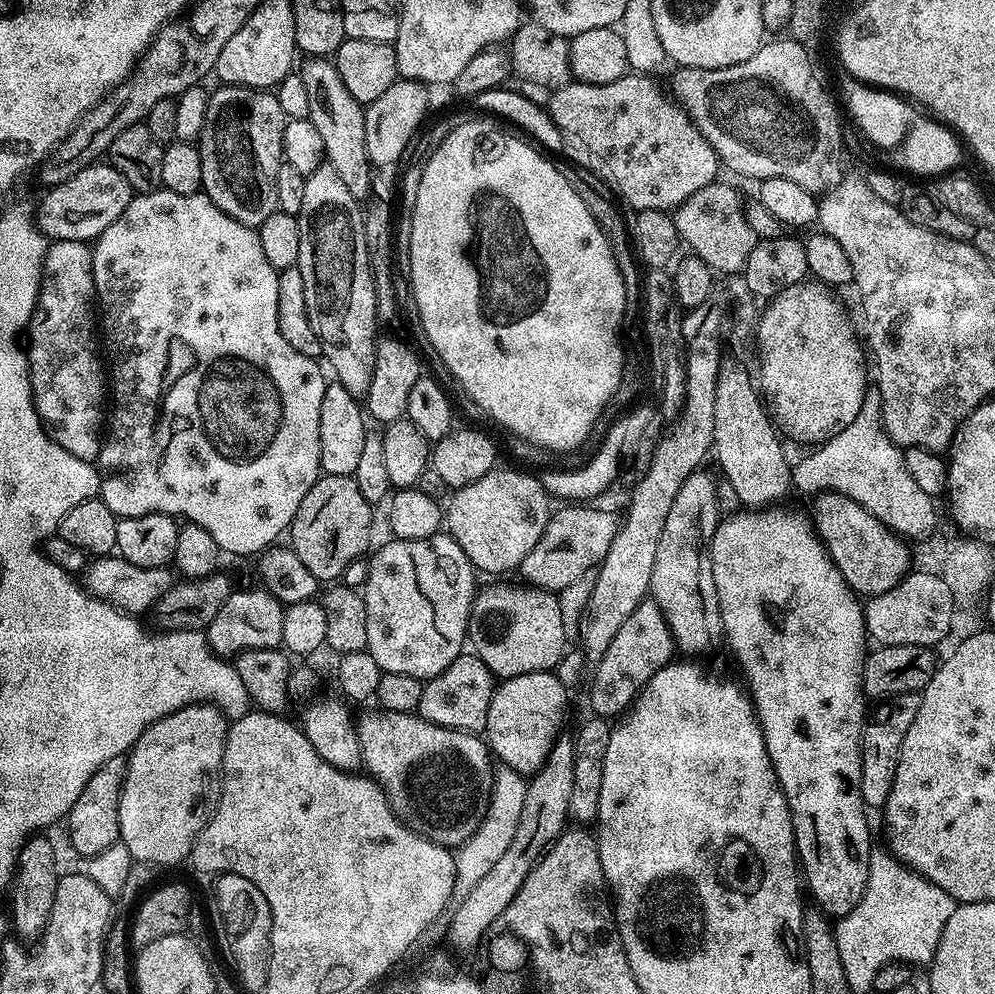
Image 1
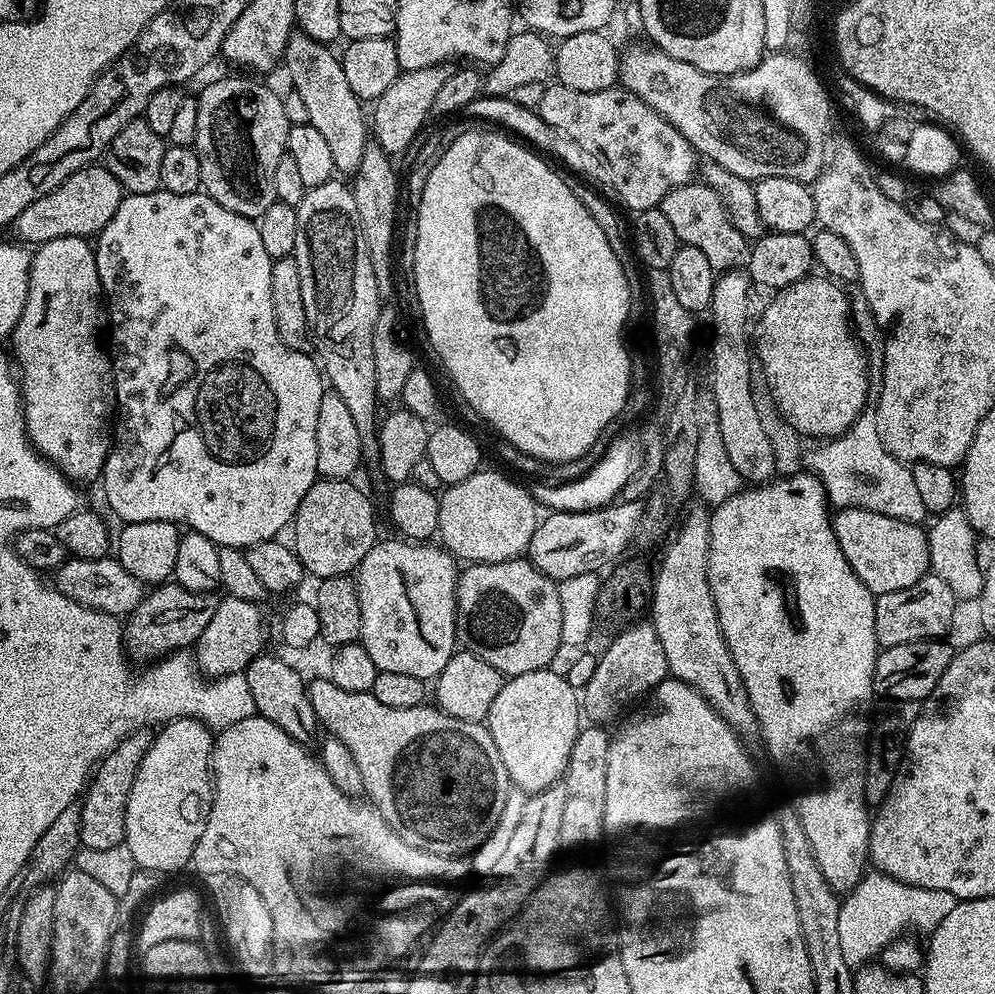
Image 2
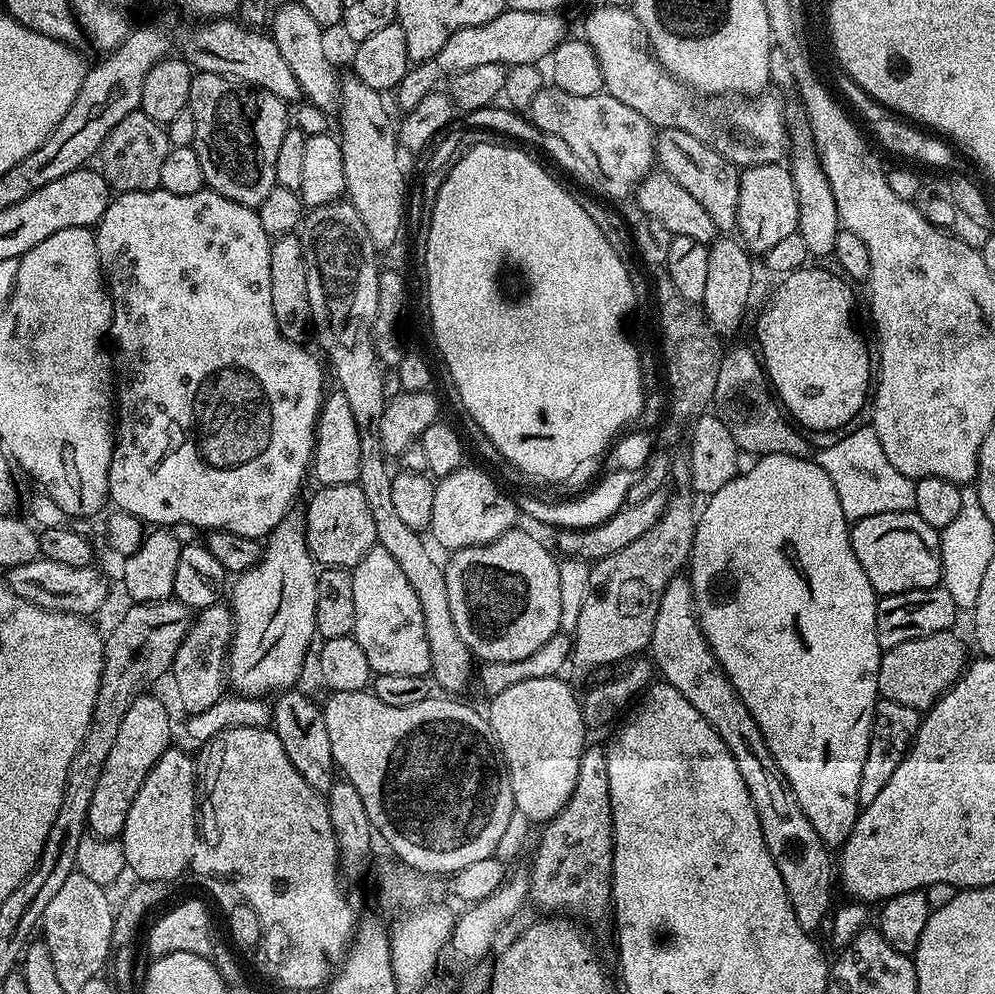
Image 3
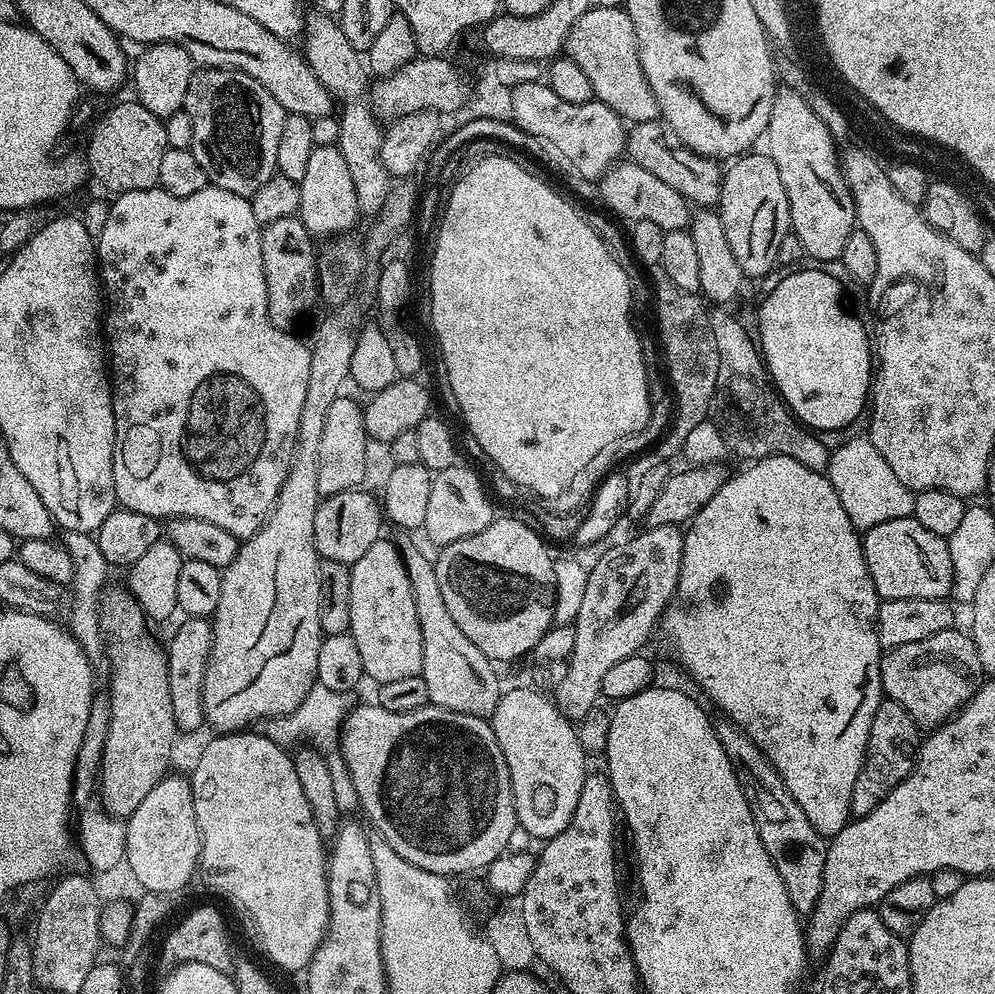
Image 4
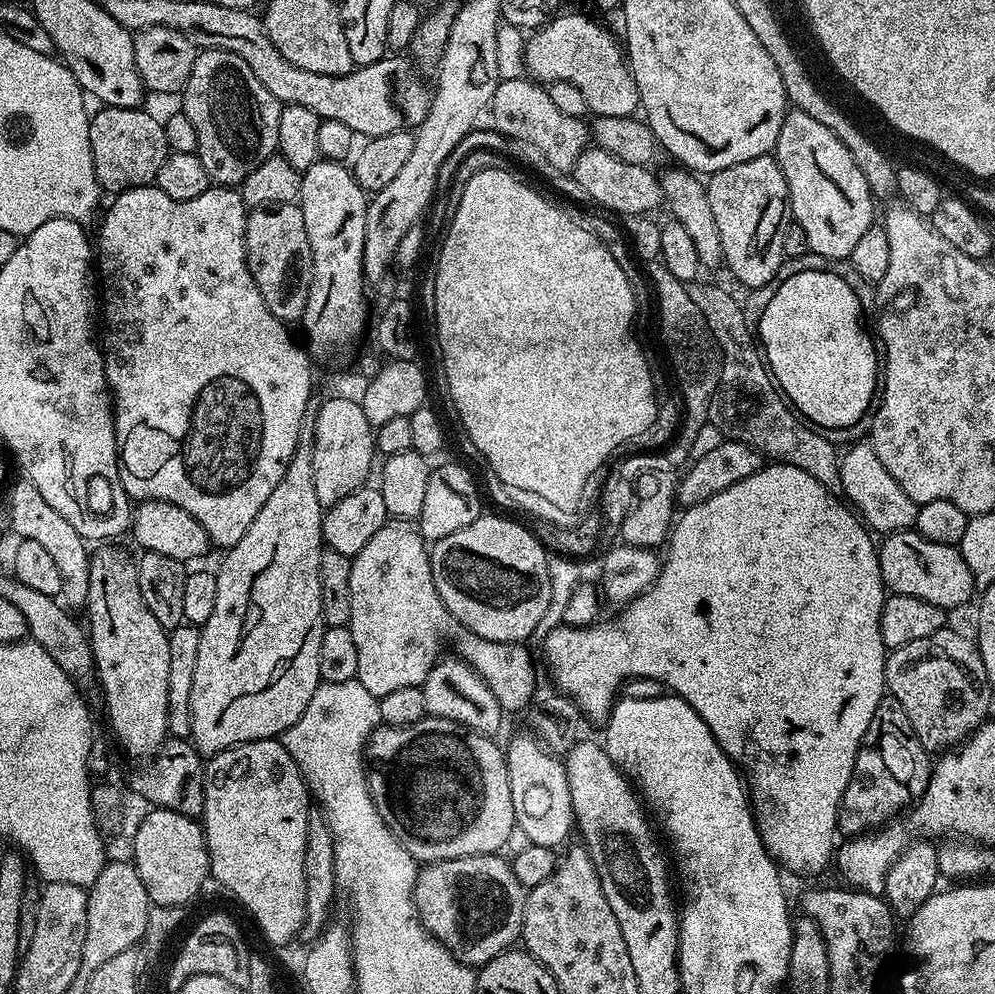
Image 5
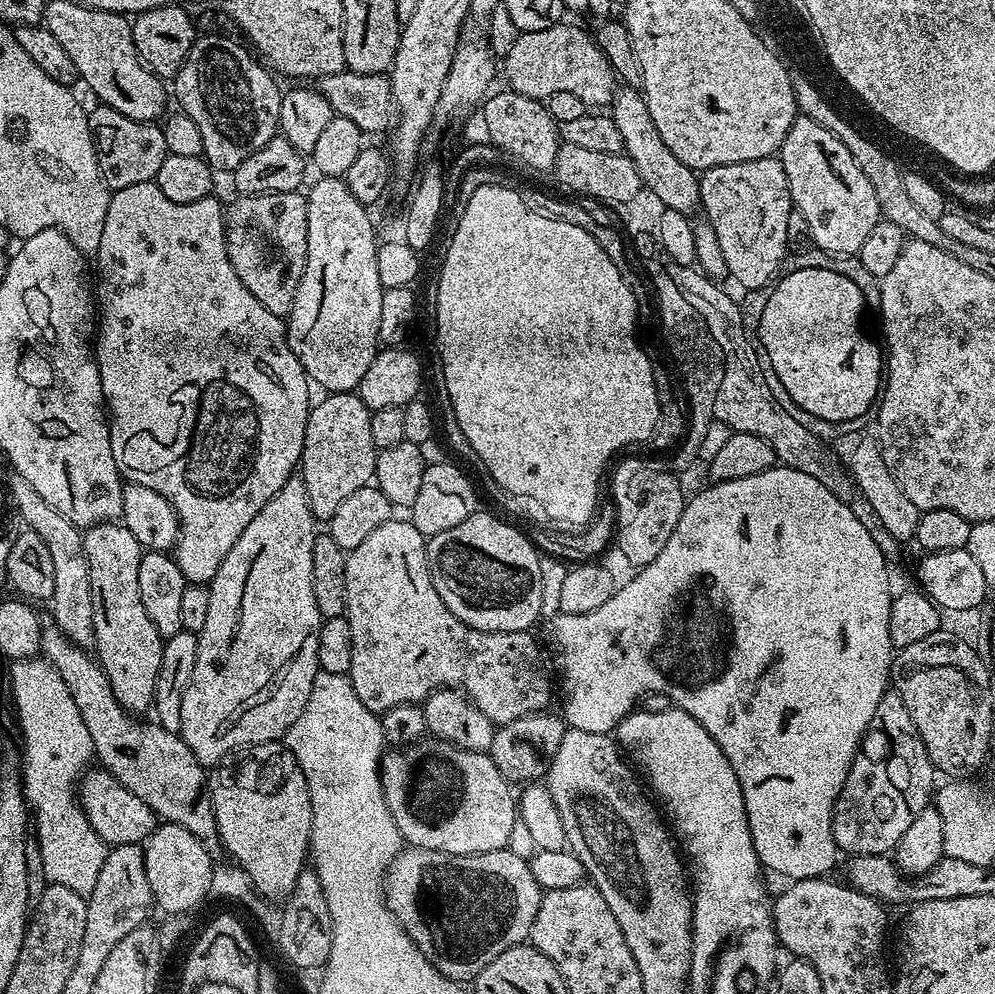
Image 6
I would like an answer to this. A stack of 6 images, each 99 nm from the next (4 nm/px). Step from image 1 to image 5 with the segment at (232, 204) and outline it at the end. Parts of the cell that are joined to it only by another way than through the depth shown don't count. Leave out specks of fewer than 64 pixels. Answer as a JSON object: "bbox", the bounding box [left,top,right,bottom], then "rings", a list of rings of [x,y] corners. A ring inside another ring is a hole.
{"bbox":[182,48,281,186],"rings":[[[205,48],[197,51],[194,70],[190,70],[190,78],[184,83],[182,110],[186,118],[190,118],[195,132],[198,133],[196,157],[206,166],[209,181],[216,186],[239,186],[266,158],[277,155],[278,149],[278,118],[280,117],[281,103],[258,82],[254,70],[246,66],[238,54],[227,52],[221,48]]]}

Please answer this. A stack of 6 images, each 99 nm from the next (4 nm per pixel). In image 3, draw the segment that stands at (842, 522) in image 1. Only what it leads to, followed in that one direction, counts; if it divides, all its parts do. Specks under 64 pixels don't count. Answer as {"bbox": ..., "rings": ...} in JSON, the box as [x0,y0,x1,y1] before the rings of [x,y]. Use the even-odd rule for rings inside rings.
{"bbox":[850,510,943,596],"rings":[[[914,510],[911,512],[891,512],[890,514],[870,514],[866,518],[855,521],[850,528],[852,549],[866,570],[866,578],[870,578],[870,586],[880,596],[898,594],[906,590],[922,590],[934,588],[941,583],[943,562],[940,557],[941,533],[930,522],[922,522],[922,518]]]}

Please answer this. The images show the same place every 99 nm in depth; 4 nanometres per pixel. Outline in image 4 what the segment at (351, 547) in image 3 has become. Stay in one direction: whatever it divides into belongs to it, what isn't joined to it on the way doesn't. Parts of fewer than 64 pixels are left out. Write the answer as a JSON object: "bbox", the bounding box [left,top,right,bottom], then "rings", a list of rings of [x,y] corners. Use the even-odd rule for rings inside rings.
{"bbox":[314,490,381,566],"rings":[[[353,490],[351,492],[339,492],[333,496],[326,496],[321,499],[318,510],[314,514],[314,542],[316,543],[317,552],[320,553],[323,559],[342,562],[351,566],[354,562],[358,562],[358,558],[362,558],[362,554],[366,554],[366,550],[370,550],[370,546],[374,546],[376,540],[381,539],[381,501],[377,497],[375,500],[370,493],[364,491]]]}

